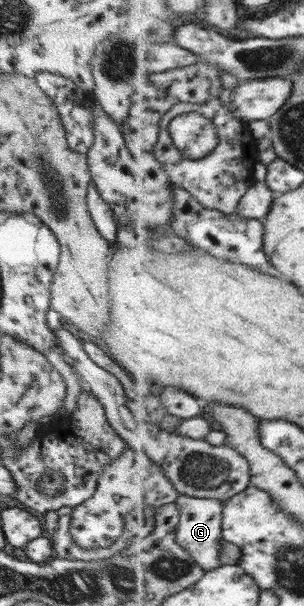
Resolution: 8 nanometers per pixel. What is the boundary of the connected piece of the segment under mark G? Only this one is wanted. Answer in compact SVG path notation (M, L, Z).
M180 495L176 501L181 514L177 532L178 543L199 563L206 571L215 570L222 565L222 539L224 501L210 498L193 498Z

